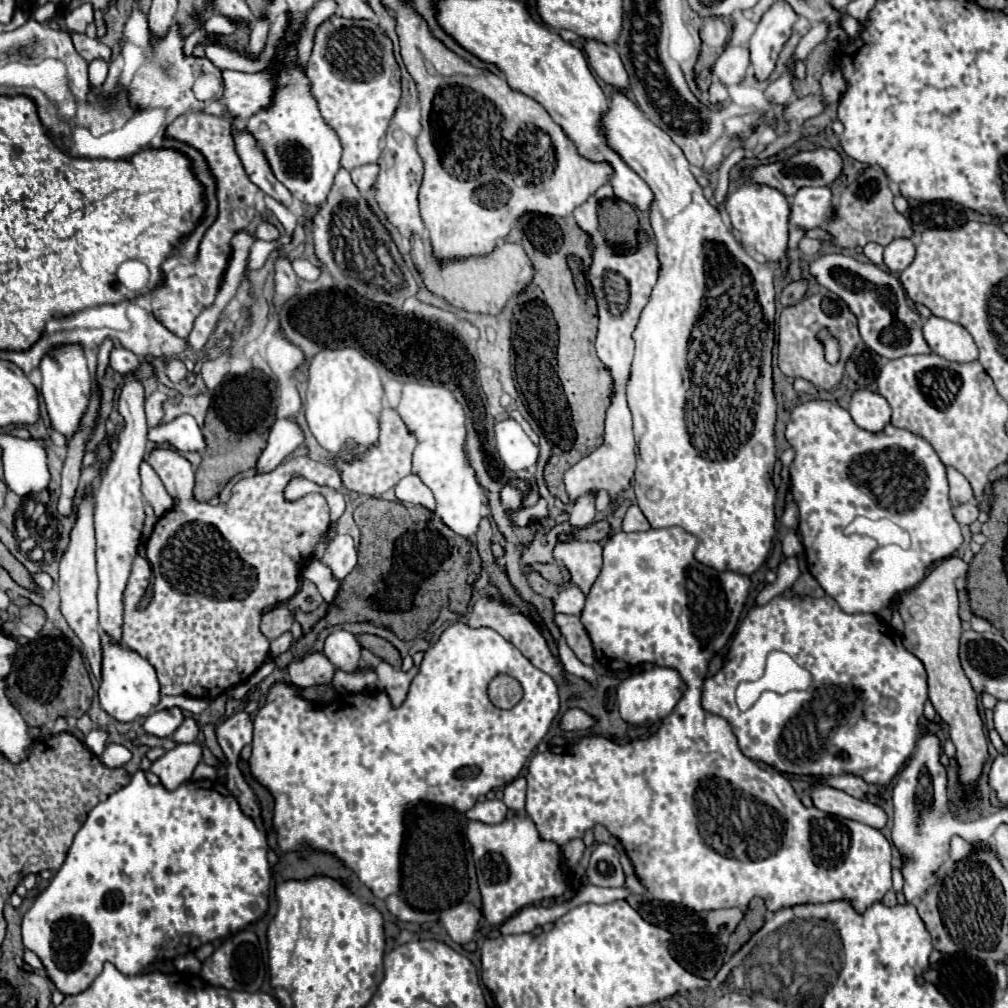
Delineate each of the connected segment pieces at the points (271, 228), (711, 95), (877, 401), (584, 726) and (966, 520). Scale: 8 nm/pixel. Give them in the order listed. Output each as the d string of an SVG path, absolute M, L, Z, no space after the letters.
M260 222L258 224L258 228L256 228L256 238L260 238L260 240L266 240L266 242L272 242L274 238L278 238L278 228L272 224L272 222Z
M714 78L712 84L710 84L710 90L708 90L708 100L710 100L710 104L722 104L726 98L728 98L726 86L724 86L720 80Z
M856 390L850 402L850 414L858 428L868 432L882 432L890 424L890 406L888 402L868 390Z
M568 708L564 712L564 716L560 718L560 730L562 732L572 732L572 730L588 730L596 724L596 720L586 714L584 710L580 708Z
M966 502L966 504L958 506L958 508L954 508L954 518L960 524L972 524L974 520L978 520L978 514L980 514L980 510L978 510L976 502Z

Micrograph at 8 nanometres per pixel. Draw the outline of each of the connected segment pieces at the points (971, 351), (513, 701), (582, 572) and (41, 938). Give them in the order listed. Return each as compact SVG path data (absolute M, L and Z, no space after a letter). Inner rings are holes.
M930 316L922 326L924 338L930 350L946 360L954 362L970 362L978 358L978 348L968 334L968 330L956 322Z
M496 676L488 684L488 696L492 702L500 702L502 710L510 710L520 702L522 686L512 676Z
M556 542L552 554L570 572L572 582L588 594L602 568L602 546L598 542Z
M138 770L132 776L128 786L120 788L118 792L108 796L108 800L100 802L98 806L94 806L90 810L84 826L74 836L74 842L68 850L68 856L66 856L62 868L56 872L56 876L50 880L48 888L36 898L32 908L26 912L24 922L22 922L22 942L28 950L32 950L40 958L40 962L44 964L44 970L46 970L48 978L54 982L54 986L64 996L74 996L92 986L96 976L102 972L102 966L106 960L110 960L120 972L126 972L126 976L138 976L148 966L152 966L160 960L174 960L178 956L188 954L190 950L194 950L192 940L198 940L198 948L200 948L206 942L223 939L228 934L235 934L238 930L250 926L268 910L270 878L272 878L272 874L270 874L270 866L268 866L266 836L264 836L264 832L256 830L252 818L242 814L236 798L230 794L230 790L222 782L220 782L220 792L218 792L218 782L212 782L212 780L198 780L198 782L188 780L184 784L180 784L174 792L170 792L162 784L152 786L146 780L145 772Z

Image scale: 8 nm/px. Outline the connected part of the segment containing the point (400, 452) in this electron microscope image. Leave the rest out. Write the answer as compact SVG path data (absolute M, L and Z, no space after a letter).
M384 406L384 410L380 412L380 440L378 444L366 448L360 458L356 460L342 460L338 456L330 456L328 462L336 468L336 472L342 478L342 484L346 490L356 492L356 494L364 494L364 496L378 496L386 490L390 490L392 486L398 484L398 480L402 480L404 476L410 474L410 462L412 462L412 450L414 450L414 438L410 436L410 432L406 430L402 418L398 416L398 412L390 406Z

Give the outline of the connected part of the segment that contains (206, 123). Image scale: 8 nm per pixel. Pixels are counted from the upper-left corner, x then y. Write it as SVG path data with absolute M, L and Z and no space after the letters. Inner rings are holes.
M186 112L186 114L178 116L172 124L168 124L166 138L184 142L184 144L196 148L204 156L208 170L216 182L216 198L218 198L218 216L216 216L214 224L202 236L196 260L192 260L188 264L178 264L172 272L168 272L164 276L164 282L152 290L154 318L164 328L168 328L172 334L176 334L178 338L186 338L192 332L194 320L198 318L198 314L204 308L210 308L216 300L216 292L220 288L222 276L226 272L226 266L228 266L230 254L232 254L230 238L232 238L234 230L246 228L248 222L254 218L254 214L256 214L254 200L258 194L258 186L250 182L250 178L242 166L242 160L236 152L230 122L204 114L204 112Z

